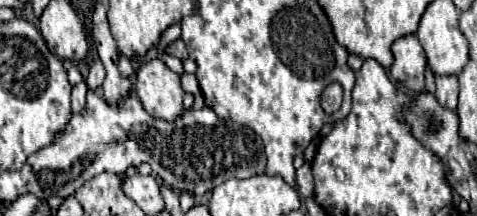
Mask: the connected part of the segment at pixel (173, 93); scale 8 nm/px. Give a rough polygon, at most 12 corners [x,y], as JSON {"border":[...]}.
{"border":[[159,60],[139,68],[135,90],[155,120],[185,112],[179,76]]}

